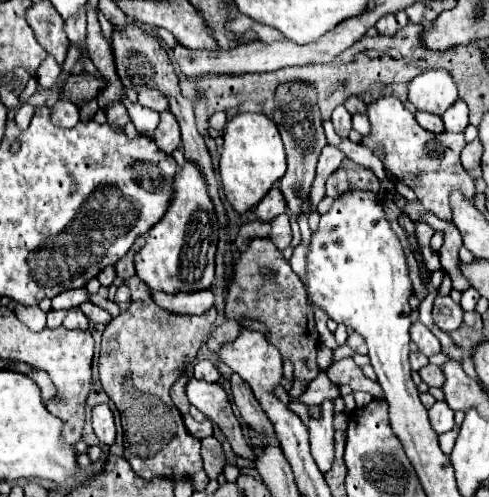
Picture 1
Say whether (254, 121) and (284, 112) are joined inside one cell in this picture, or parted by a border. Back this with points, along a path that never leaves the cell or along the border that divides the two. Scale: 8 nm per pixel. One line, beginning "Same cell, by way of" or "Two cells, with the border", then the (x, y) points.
Two cells, with the border (273, 119), (275, 121), (276, 127), (279, 129), (284, 144), (287, 163), (285, 175), (278, 181), (277, 184)

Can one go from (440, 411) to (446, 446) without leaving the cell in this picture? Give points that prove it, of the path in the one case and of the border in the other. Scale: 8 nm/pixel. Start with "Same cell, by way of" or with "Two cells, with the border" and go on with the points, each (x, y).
Two cells, with the border (438, 435), (444, 434), (445, 432), (449, 432), (449, 430), (452, 430), (456, 425)

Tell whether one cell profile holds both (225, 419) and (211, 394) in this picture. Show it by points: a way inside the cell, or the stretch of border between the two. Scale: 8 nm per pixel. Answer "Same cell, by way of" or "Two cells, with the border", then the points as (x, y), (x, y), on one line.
Same cell, by way of (213, 411)

